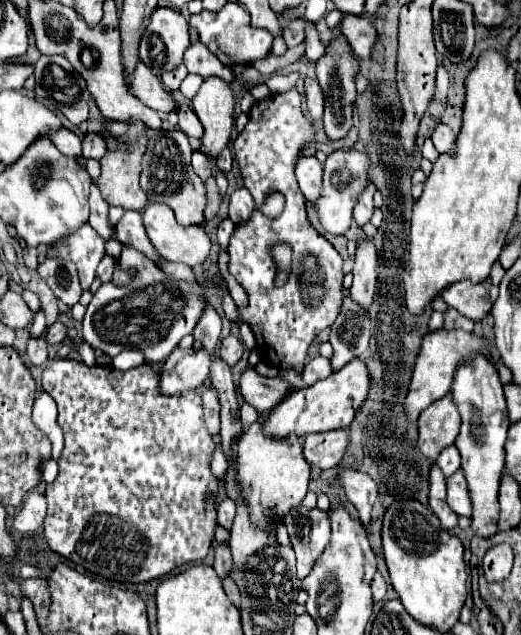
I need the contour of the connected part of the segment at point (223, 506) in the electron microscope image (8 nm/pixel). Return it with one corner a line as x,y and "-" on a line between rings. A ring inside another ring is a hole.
224,498
216,504
216,520
220,526
224,526
226,530
232,528
232,522
234,522
234,516
236,516
236,504
230,500
230,498

